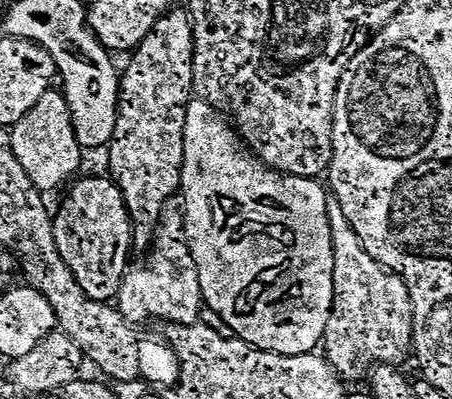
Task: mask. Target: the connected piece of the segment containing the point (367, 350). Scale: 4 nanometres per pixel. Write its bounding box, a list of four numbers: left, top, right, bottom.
[322,250,412,381]

